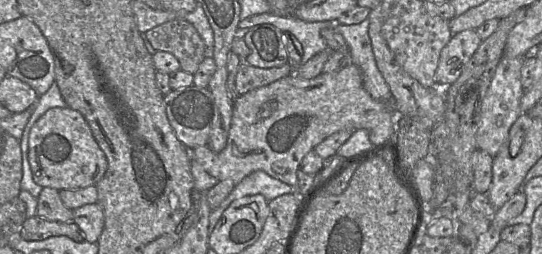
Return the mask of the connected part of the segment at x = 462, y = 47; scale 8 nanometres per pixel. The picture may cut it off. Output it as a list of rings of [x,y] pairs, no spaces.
[[[472,29],[452,35],[441,51],[434,81],[439,85],[452,85],[482,41],[476,30]]]

